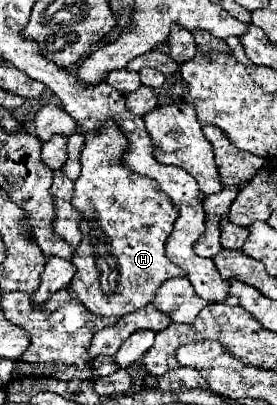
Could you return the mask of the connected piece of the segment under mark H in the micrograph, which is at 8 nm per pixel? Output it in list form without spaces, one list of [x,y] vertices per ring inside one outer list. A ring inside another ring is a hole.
[[[107,120],[99,132],[85,132],[85,144],[81,150],[81,176],[75,180],[73,186],[75,194],[71,198],[71,204],[81,214],[79,224],[83,240],[71,258],[77,272],[69,286],[69,292],[77,296],[87,306],[87,310],[97,316],[121,318],[125,314],[141,310],[153,302],[155,292],[163,282],[177,276],[185,276],[185,272],[173,262],[169,262],[169,258],[165,256],[165,240],[173,232],[173,224],[179,212],[169,202],[169,198],[157,188],[157,182],[133,174],[121,164],[121,158],[127,148],[129,142],[125,134],[117,128],[115,120]]]

